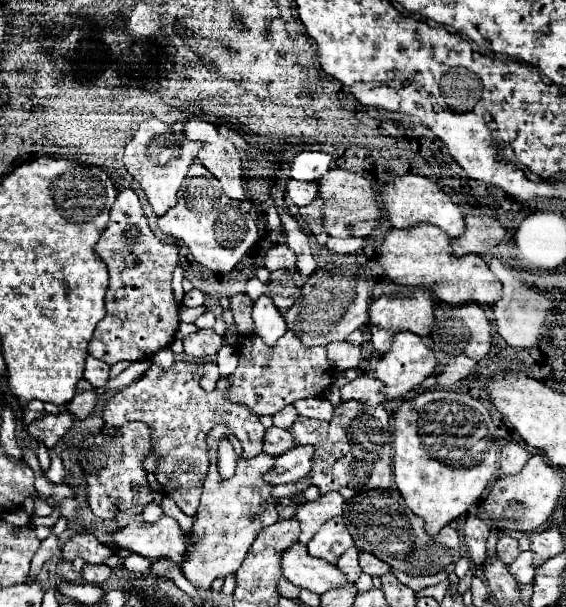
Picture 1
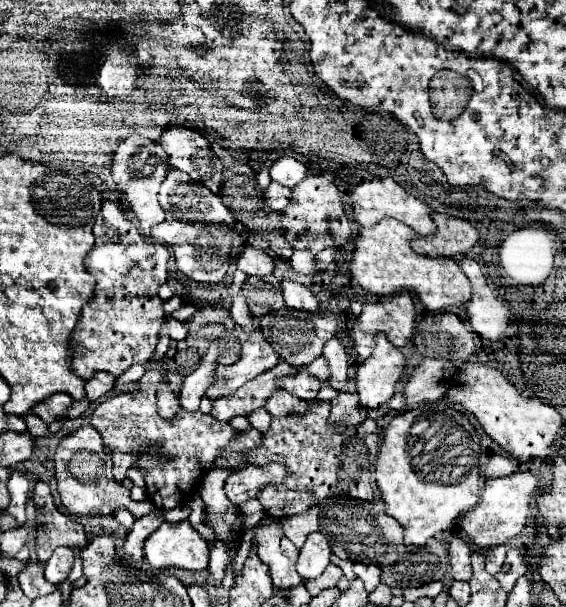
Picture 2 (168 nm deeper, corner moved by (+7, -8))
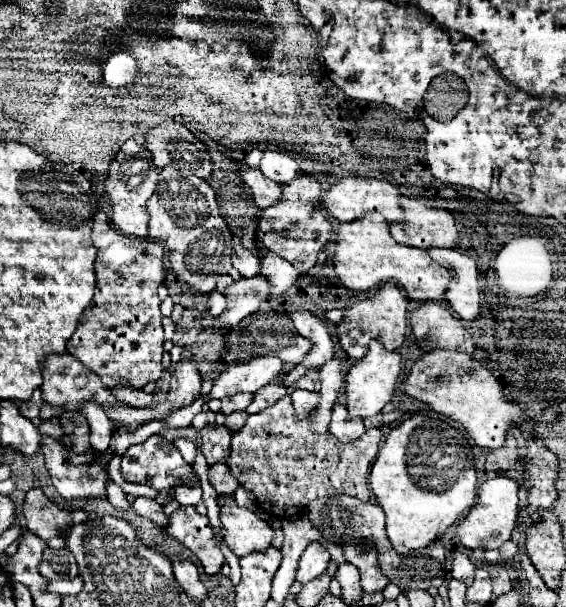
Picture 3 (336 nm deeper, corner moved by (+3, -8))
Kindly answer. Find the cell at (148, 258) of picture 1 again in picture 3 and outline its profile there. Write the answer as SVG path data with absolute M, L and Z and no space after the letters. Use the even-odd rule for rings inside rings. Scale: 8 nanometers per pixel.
M98 210L94 216L92 240L98 250L94 262L96 290L76 332L68 340L66 352L98 374L106 388L114 388L122 380L142 388L148 382L156 382L164 372L164 330L158 298L158 286L166 276L164 246L120 234L104 210Z

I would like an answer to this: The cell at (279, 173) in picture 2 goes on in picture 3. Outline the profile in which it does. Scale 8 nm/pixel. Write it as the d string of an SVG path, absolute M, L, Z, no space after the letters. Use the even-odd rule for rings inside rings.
M264 152L260 170L266 178L272 178L274 182L280 182L280 184L290 182L300 174L298 162L286 152Z

